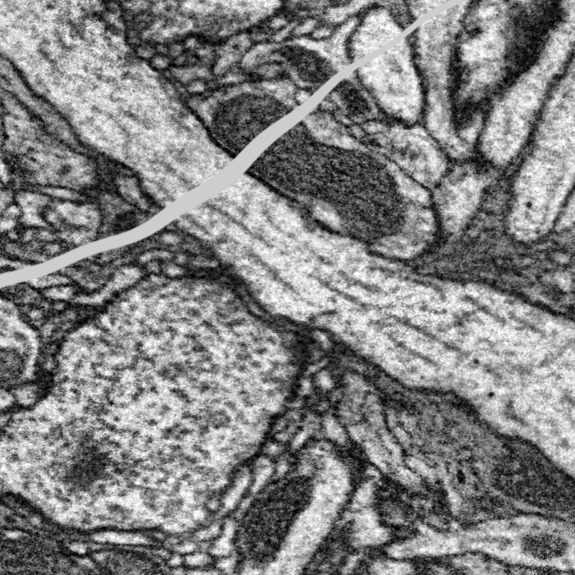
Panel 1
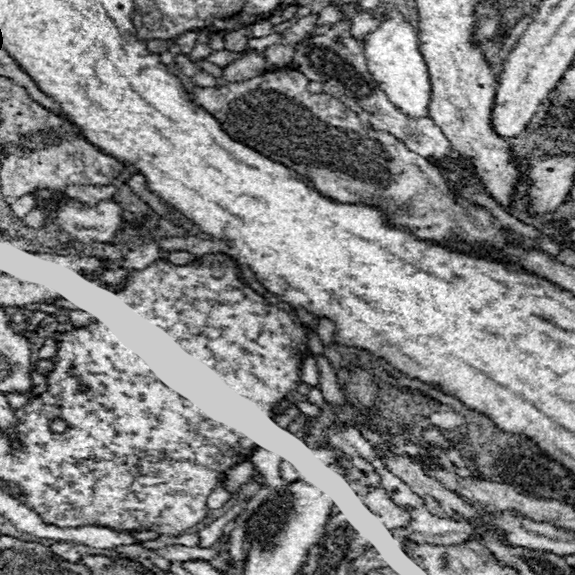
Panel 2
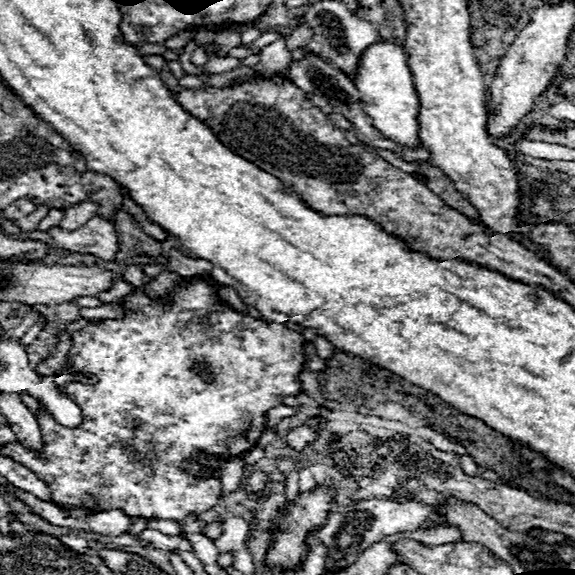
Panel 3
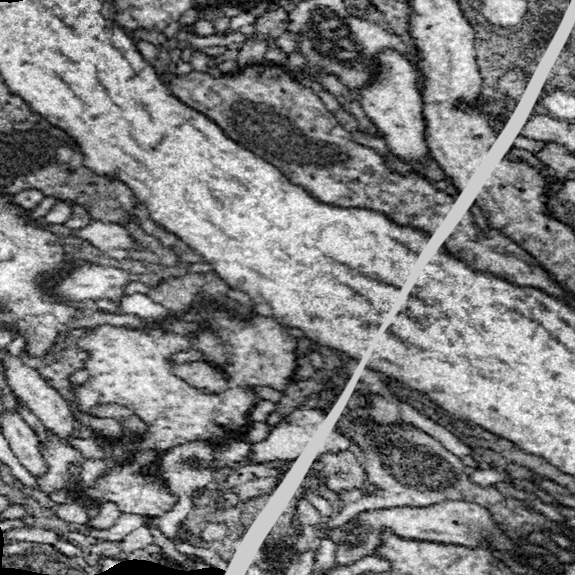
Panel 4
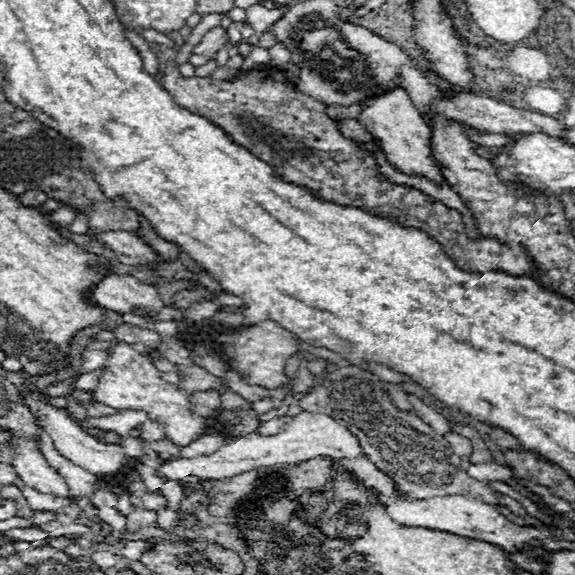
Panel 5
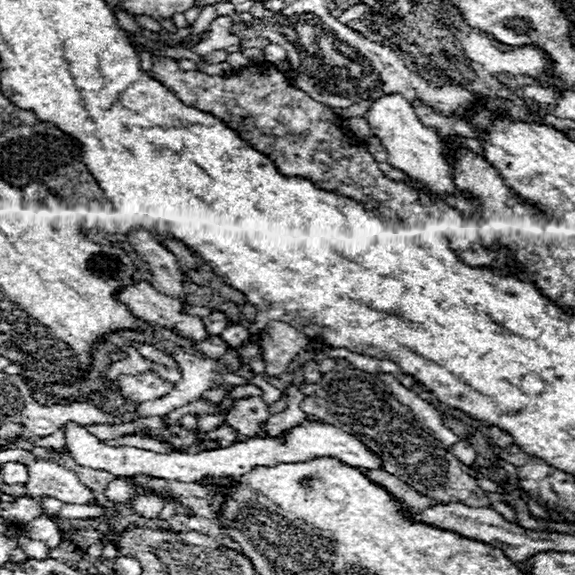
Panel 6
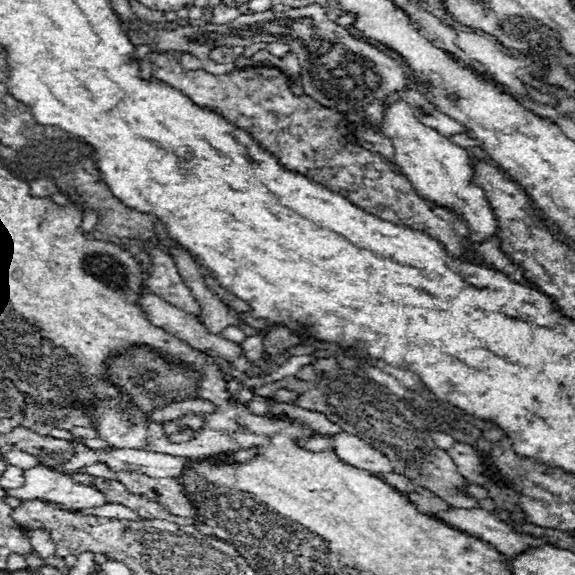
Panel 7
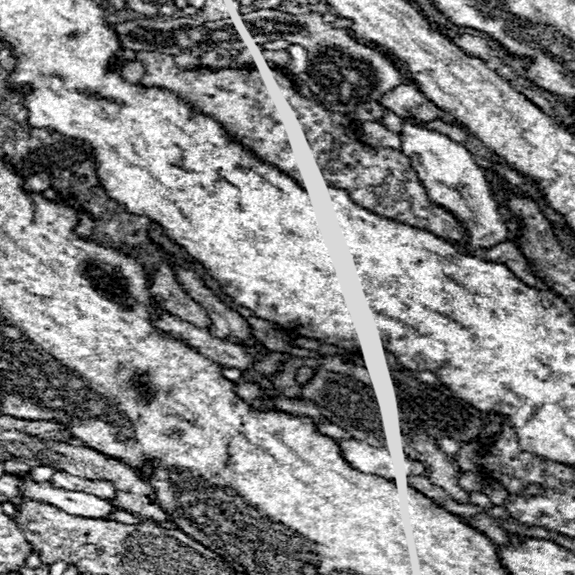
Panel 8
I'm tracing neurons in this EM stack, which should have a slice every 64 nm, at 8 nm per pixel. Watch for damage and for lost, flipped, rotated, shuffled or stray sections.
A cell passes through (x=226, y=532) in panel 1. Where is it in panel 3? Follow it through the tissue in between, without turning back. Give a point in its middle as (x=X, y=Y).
(x=157, y=540)

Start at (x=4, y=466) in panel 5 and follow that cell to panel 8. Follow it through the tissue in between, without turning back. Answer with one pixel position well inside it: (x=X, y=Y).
(x=8, y=484)

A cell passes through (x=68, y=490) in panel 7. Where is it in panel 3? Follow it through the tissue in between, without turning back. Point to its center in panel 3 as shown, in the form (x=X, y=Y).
(x=24, y=423)

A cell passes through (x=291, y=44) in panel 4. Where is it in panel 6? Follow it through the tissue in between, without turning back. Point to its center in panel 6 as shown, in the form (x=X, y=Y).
(x=274, y=52)

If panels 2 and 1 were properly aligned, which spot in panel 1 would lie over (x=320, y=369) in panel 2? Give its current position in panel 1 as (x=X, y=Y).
(x=318, y=384)

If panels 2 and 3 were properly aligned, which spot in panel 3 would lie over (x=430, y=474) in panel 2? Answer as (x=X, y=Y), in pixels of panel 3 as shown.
(x=432, y=478)

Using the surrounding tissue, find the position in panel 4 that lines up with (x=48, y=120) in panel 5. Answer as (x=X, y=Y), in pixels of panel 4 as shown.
(x=45, y=113)

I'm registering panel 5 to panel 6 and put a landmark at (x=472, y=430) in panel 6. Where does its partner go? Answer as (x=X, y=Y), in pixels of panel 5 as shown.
(x=471, y=427)

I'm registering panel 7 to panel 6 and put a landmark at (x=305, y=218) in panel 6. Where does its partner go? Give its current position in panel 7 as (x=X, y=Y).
(x=310, y=217)

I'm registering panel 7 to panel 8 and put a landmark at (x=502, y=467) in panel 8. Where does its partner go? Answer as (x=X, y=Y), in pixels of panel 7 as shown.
(x=497, y=469)

